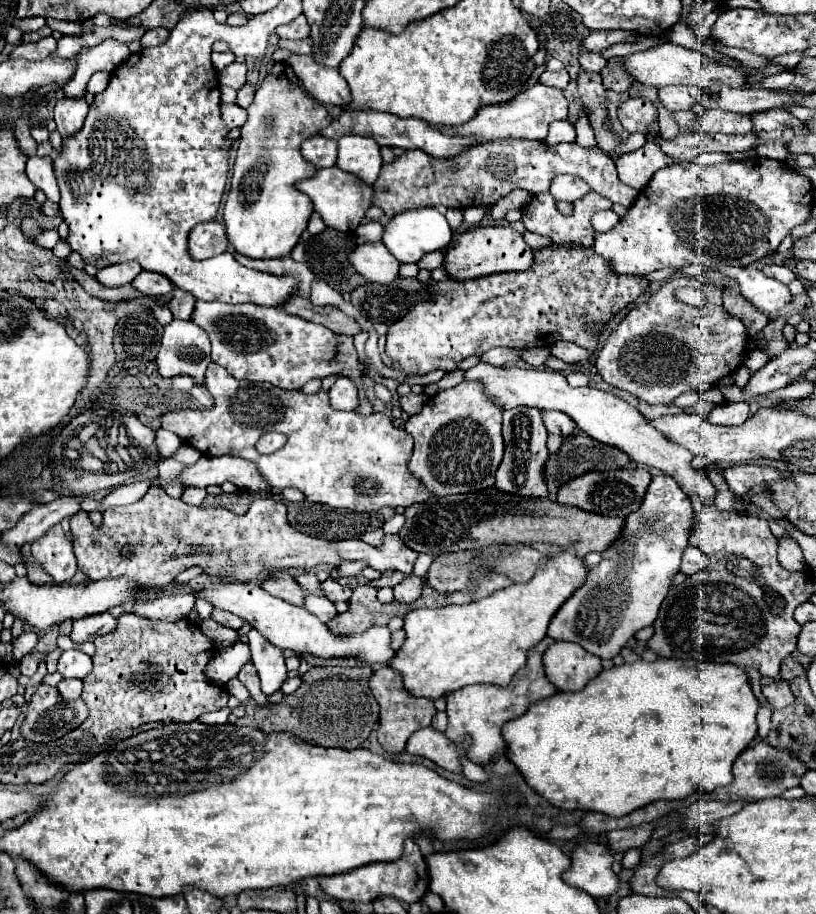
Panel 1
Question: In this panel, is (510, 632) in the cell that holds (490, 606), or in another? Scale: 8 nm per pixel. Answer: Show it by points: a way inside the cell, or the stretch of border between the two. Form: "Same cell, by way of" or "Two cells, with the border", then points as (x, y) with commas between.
Same cell, by way of (500, 619)

